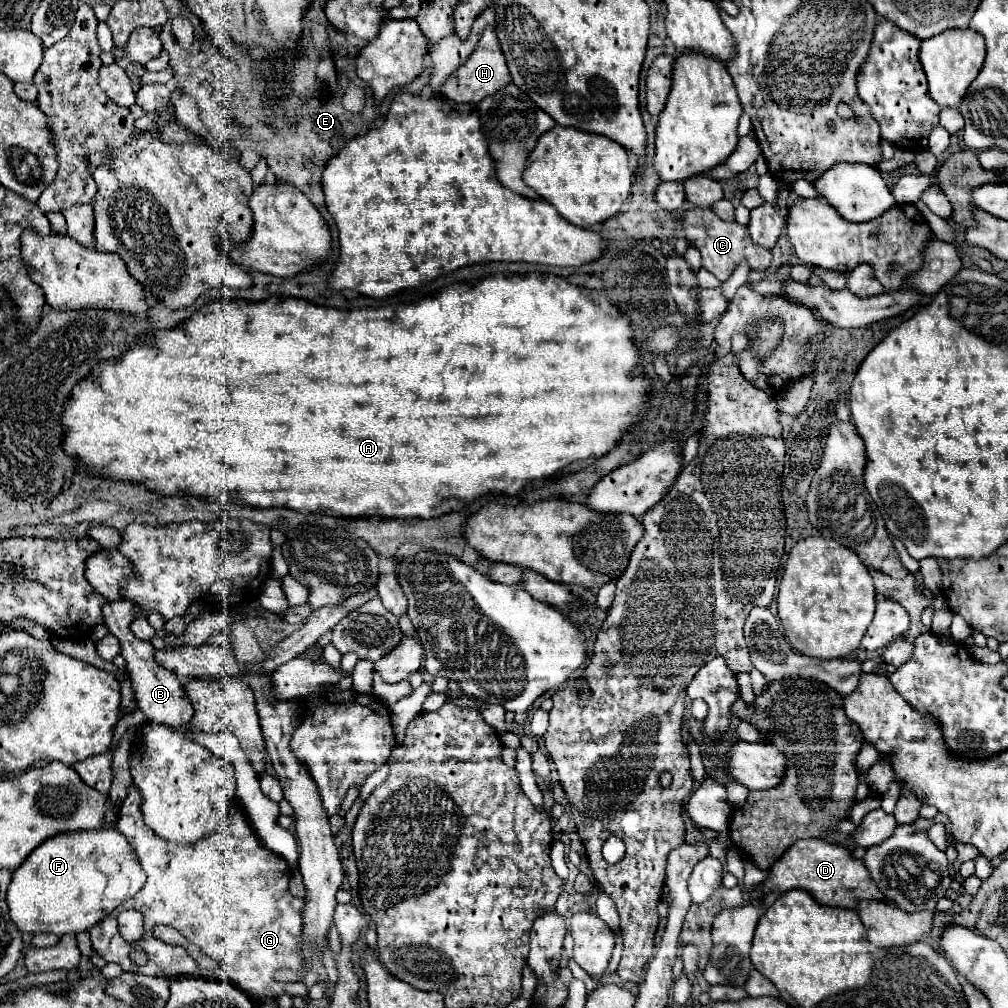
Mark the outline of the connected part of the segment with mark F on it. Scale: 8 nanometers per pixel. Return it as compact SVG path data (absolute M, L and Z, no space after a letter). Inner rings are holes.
M114 828L104 830L88 830L84 834L58 834L38 846L22 864L14 870L12 882L8 886L8 914L20 932L38 934L52 932L58 936L64 934L80 934L88 932L96 926L104 916L108 916L114 908L130 900L140 886L144 886L146 874L138 862L136 852L128 844L128 840Z

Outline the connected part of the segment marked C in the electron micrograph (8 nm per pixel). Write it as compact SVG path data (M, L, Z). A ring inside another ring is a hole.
M692 208L692 212L684 214L684 224L700 224L700 230L696 230L696 234L692 234L692 244L700 250L702 254L702 268L706 268L708 272L712 272L720 282L726 282L730 278L730 274L734 272L734 268L746 260L752 270L768 270L770 268L770 260L772 254L770 250L756 246L748 234L746 226L740 226L738 222L722 222L716 214L704 214L704 208Z

